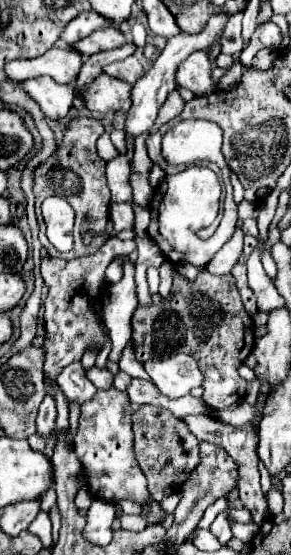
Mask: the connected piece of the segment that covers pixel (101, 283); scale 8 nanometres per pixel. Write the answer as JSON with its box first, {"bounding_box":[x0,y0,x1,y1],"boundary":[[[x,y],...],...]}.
{"bounding_box":[42,238,136,380],"boundary":[[[110,238],[96,254],[82,256],[74,260],[60,260],[50,258],[42,260],[42,278],[48,286],[48,296],[44,300],[44,376],[54,380],[72,362],[80,362],[88,348],[102,350],[104,342],[108,340],[108,328],[98,318],[96,308],[100,308],[102,292],[108,286],[104,270],[110,260],[117,255],[129,255],[136,250],[134,240],[120,240]]]}

